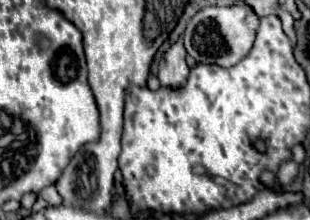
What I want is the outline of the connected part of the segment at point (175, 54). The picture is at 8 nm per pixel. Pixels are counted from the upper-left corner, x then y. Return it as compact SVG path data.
M182 37L164 53L160 65L158 65L158 79L166 87L180 87L190 69L186 65L186 49L182 43Z

